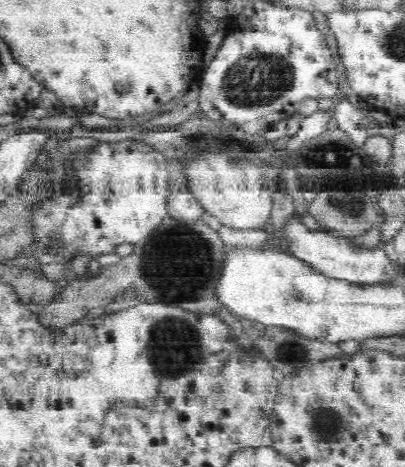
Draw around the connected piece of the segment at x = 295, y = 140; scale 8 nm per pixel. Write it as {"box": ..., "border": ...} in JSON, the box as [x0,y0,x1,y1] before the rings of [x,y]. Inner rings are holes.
{"box":[288,108,334,150],"border":[[[333,108],[328,110],[318,109],[312,114],[305,115],[305,118],[299,125],[299,130],[296,134],[290,137],[290,142],[288,142],[288,150],[300,149],[300,146],[308,140],[324,134],[324,132],[330,130],[334,124],[334,114]]]}

